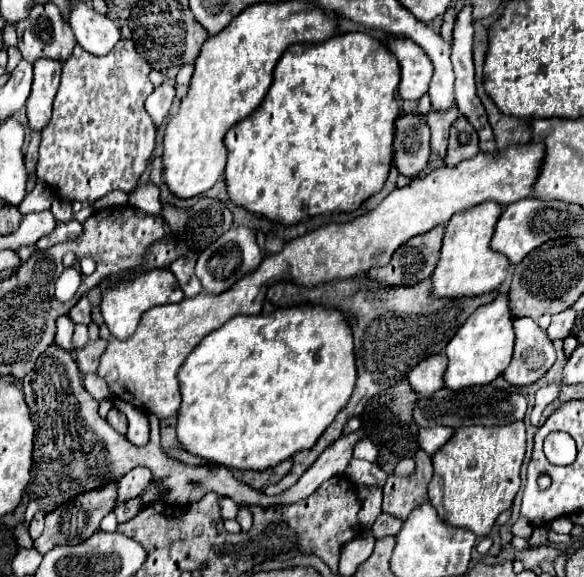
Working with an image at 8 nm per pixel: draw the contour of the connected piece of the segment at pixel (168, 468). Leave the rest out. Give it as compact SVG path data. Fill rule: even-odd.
M49 346L45 350L43 356L39 356L35 368L23 378L23 392L25 392L25 402L31 410L31 420L35 426L35 450L33 450L33 468L31 468L31 482L27 486L27 496L29 496L29 506L25 512L25 520L29 522L33 518L35 512L51 512L55 510L59 504L63 504L65 500L69 500L71 496L77 496L81 492L87 492L91 488L97 488L109 480L119 480L123 478L131 468L135 466L147 466L153 472L153 480L161 480L167 482L161 488L167 488L169 492L163 492L163 500L171 506L187 506L191 502L197 502L201 496L205 496L207 492L215 492L219 496L229 496L231 500L235 500L237 504L261 504L261 506L273 506L273 504L293 504L299 502L307 496L311 496L325 480L343 474L343 470L347 468L349 460L353 458L353 448L357 444L357 440L365 440L367 438L367 430L365 426L361 426L357 432L341 436L337 442L333 442L319 458L317 462L283 494L279 496L265 496L263 492L255 492L253 488L249 488L247 484L241 484L239 480L235 480L229 472L229 468L221 468L221 466L187 466L179 460L173 460L165 454L163 446L161 446L161 438L159 438L159 422L155 416L151 416L153 422L153 432L151 432L151 440L147 446L137 448L133 444L129 444L129 440L121 434L117 434L107 420L101 420L97 410L99 410L99 400L95 400L81 384L81 372L77 368L77 360L73 358L71 352L59 348L59 346ZM191 482L199 482L199 486L191 486Z

